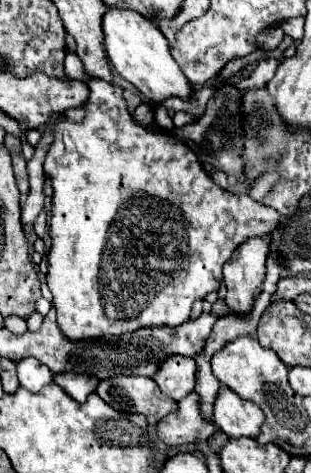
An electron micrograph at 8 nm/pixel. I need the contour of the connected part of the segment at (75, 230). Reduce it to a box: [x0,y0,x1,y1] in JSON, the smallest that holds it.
[44,52,282,338]

